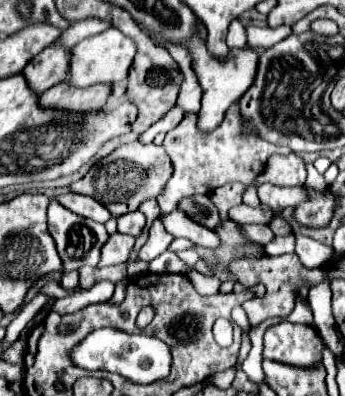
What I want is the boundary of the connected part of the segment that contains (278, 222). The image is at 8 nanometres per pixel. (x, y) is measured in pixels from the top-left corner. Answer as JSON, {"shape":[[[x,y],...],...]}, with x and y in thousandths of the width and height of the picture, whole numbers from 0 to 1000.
{"shape":[[[797,543],[791,558],[780,563],[780,573],[786,573],[786,583],[791,583],[797,593],[838,593],[838,588],[843,588],[843,568],[838,568],[814,543]]]}

